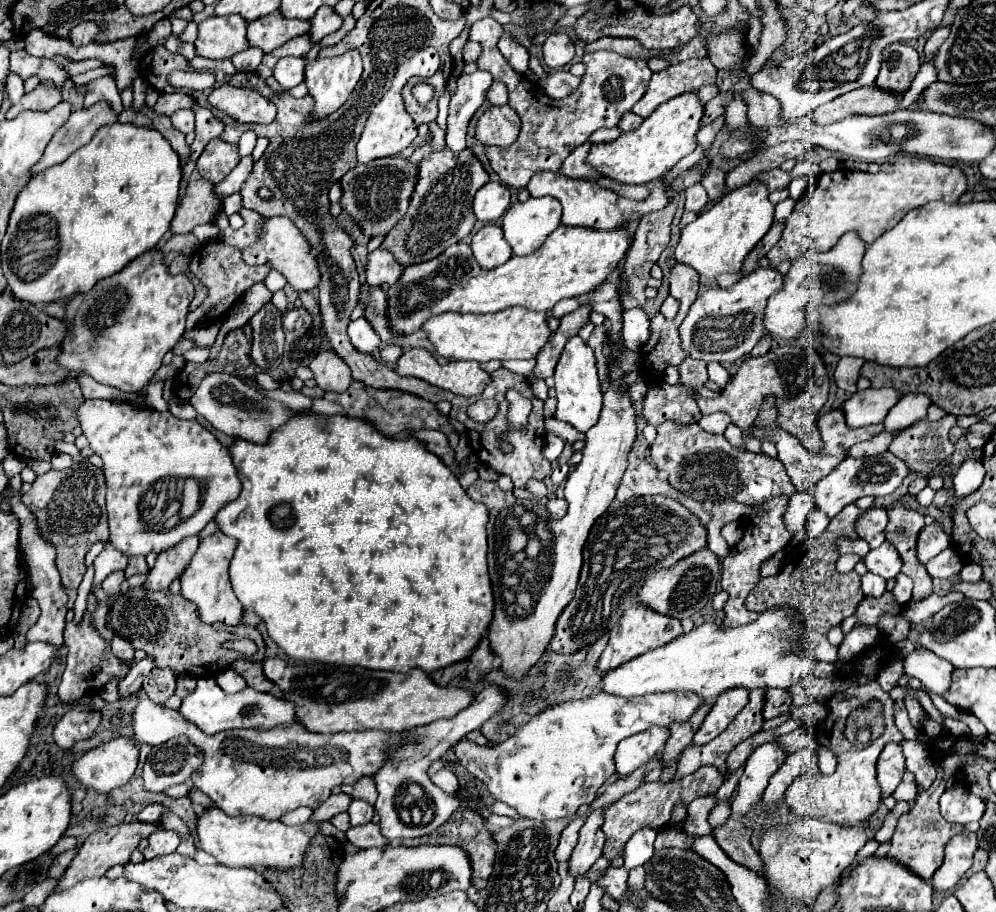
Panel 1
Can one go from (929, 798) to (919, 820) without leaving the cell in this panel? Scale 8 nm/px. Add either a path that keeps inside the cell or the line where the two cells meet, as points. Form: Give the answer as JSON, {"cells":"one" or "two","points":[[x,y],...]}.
{"cells":"one","points":[[925,809]]}

